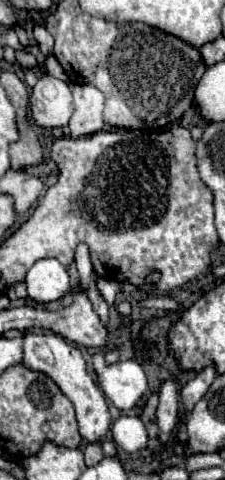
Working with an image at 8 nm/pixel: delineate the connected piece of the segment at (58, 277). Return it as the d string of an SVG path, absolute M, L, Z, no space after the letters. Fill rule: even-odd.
M55 258L37 260L27 272L27 294L41 304L63 298L71 290L71 276Z

